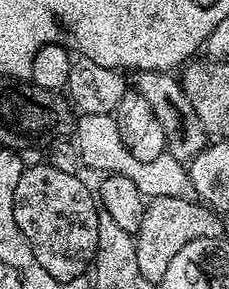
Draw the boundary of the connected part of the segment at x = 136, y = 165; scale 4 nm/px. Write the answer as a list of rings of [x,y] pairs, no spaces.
[[[112,112],[105,114],[80,114],[80,116],[76,118],[75,128],[71,133],[71,140],[77,147],[77,156],[80,164],[84,166],[84,168],[86,165],[89,169],[98,169],[98,174],[101,175],[108,175],[110,173],[127,175],[127,179],[131,179],[131,183],[135,183],[135,187],[139,187],[142,198],[170,197],[171,199],[194,199],[197,197],[195,187],[189,178],[189,170],[186,162],[175,159],[175,155],[171,155],[167,151],[150,162],[140,162],[135,159],[134,155],[131,155],[131,152],[127,151],[127,147],[123,145],[123,140],[120,138],[120,135],[117,134],[116,119]]]

